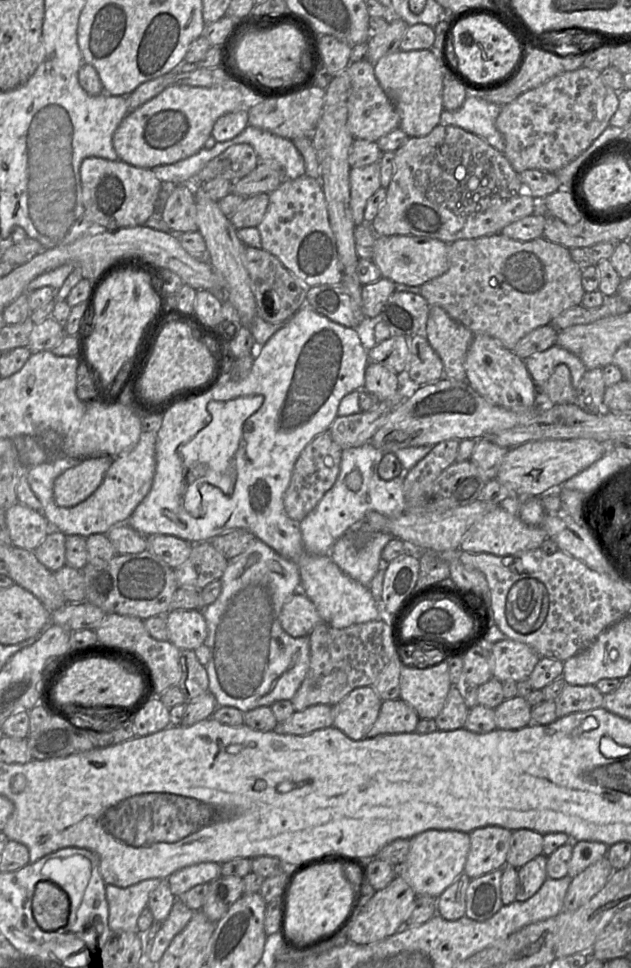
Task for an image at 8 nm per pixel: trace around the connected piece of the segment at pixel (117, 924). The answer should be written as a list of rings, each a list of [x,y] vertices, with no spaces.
[[[148,879],[126,888],[106,884],[110,929],[141,933],[138,929],[138,918],[148,906],[151,892],[162,880],[167,879]]]

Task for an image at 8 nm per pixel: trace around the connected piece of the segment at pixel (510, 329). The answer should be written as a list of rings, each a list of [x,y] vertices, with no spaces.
[[[501,233],[481,236],[478,238],[460,239],[448,244],[449,269],[441,276],[426,282],[421,286],[420,295],[428,302],[430,306],[439,306],[443,308],[448,315],[467,327],[474,334],[485,334],[499,341],[505,348],[513,351],[520,339],[531,331],[544,325],[550,324],[562,312],[571,307],[581,304],[585,291],[582,286],[582,269],[572,259],[568,248],[539,237],[529,241],[519,241],[504,236]]]

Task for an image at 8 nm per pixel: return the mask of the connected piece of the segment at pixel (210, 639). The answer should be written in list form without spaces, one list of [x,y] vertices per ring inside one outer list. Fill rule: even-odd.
[[[256,538],[242,554],[228,562],[220,581],[222,591],[219,597],[202,611],[208,629],[204,645],[210,650],[210,659],[205,666],[209,692],[218,706],[234,707],[244,714],[258,707],[271,707],[277,701],[291,701],[310,664],[309,638],[290,636],[279,621],[283,605],[300,589],[297,564]]]

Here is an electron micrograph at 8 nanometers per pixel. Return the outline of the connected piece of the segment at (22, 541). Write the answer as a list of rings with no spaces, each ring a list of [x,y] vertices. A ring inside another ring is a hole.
[[[16,503],[5,511],[11,544],[34,551],[52,529],[41,511]]]

